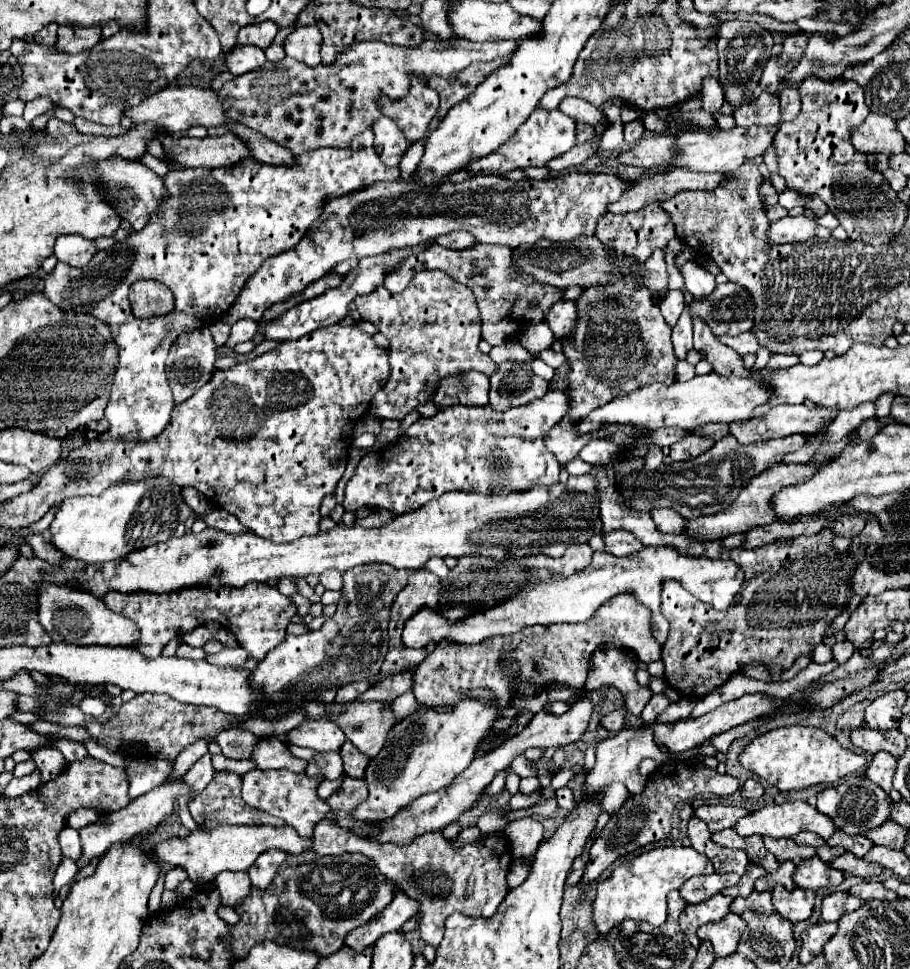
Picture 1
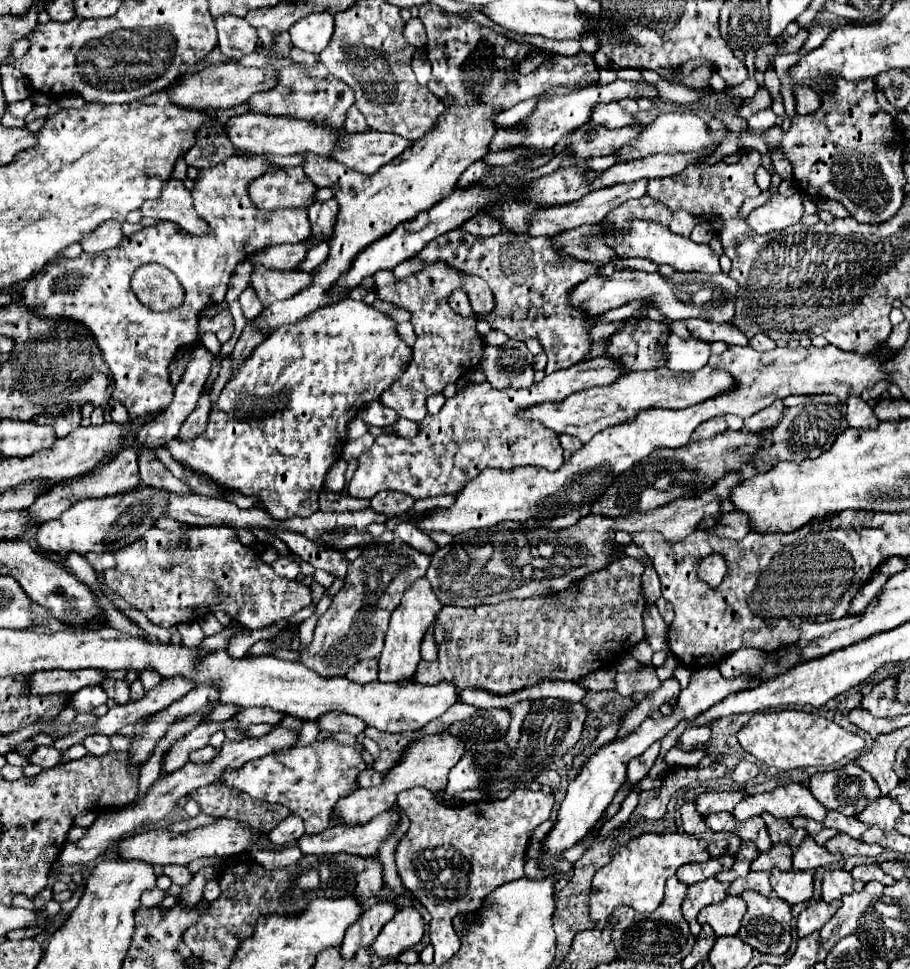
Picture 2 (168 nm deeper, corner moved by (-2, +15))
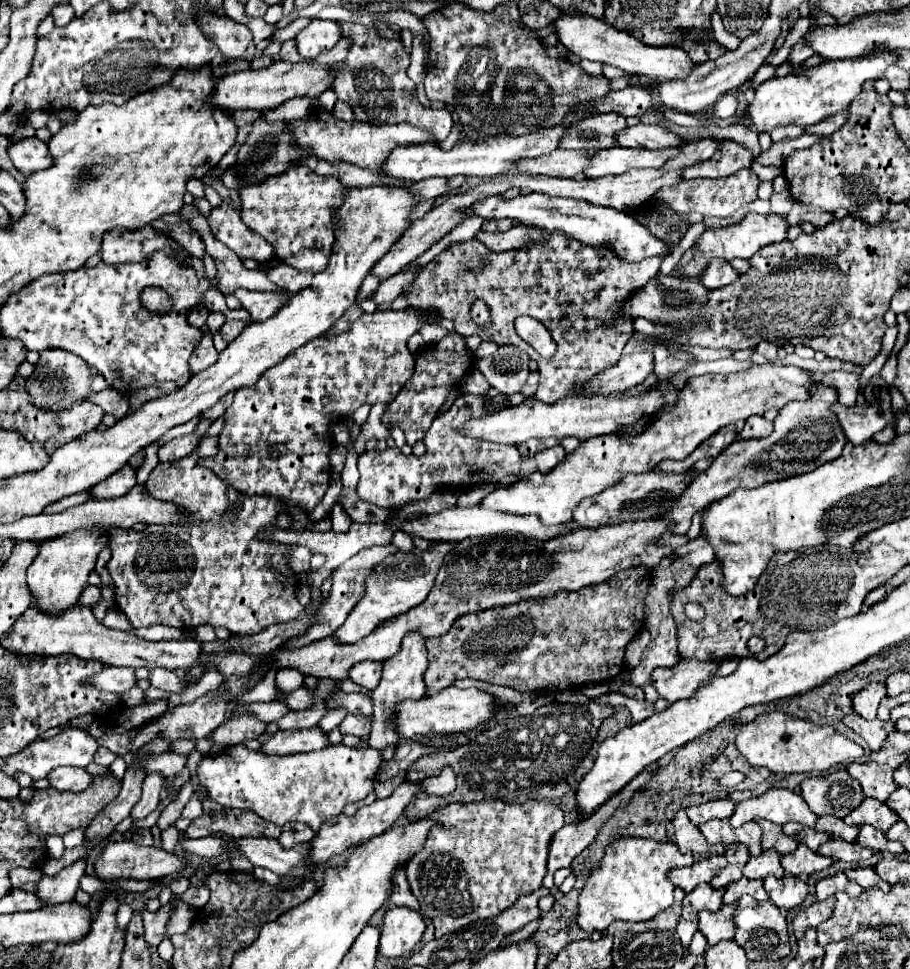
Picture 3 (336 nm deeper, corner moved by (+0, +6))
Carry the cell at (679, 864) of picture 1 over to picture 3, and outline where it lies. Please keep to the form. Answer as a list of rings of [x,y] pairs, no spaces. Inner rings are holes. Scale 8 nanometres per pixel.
[[[617,837],[605,851],[605,857],[601,859],[599,867],[589,875],[585,887],[579,893],[579,917],[577,923],[583,931],[605,931],[613,921],[625,919],[625,921],[649,921],[659,911],[673,905],[673,883],[667,879],[667,873],[673,867],[679,865],[693,865],[693,855],[683,855],[679,847],[671,841],[659,843],[653,839],[641,839],[641,837]]]

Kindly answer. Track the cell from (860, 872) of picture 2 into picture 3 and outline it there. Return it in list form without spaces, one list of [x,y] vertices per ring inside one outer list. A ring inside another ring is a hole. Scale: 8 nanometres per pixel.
[[[873,869],[848,870],[845,874],[849,880],[857,881],[863,889],[867,889],[867,887],[879,887],[884,892],[887,892],[891,888],[890,885],[883,883],[883,881],[877,877],[877,873],[873,871]]]

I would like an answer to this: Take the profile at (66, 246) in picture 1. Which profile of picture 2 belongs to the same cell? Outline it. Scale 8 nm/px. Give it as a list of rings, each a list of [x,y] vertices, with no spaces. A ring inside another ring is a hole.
[[[115,220],[104,222],[95,232],[85,236],[81,240],[81,246],[87,254],[99,254],[103,250],[113,249],[118,246],[123,239],[121,223]]]

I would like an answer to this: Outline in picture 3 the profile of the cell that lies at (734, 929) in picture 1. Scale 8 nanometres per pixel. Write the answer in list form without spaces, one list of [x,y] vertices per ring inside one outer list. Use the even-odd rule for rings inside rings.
[[[731,903],[731,905],[723,905],[719,911],[701,911],[699,913],[699,931],[705,935],[709,945],[733,939],[735,907],[737,907],[737,903]]]

